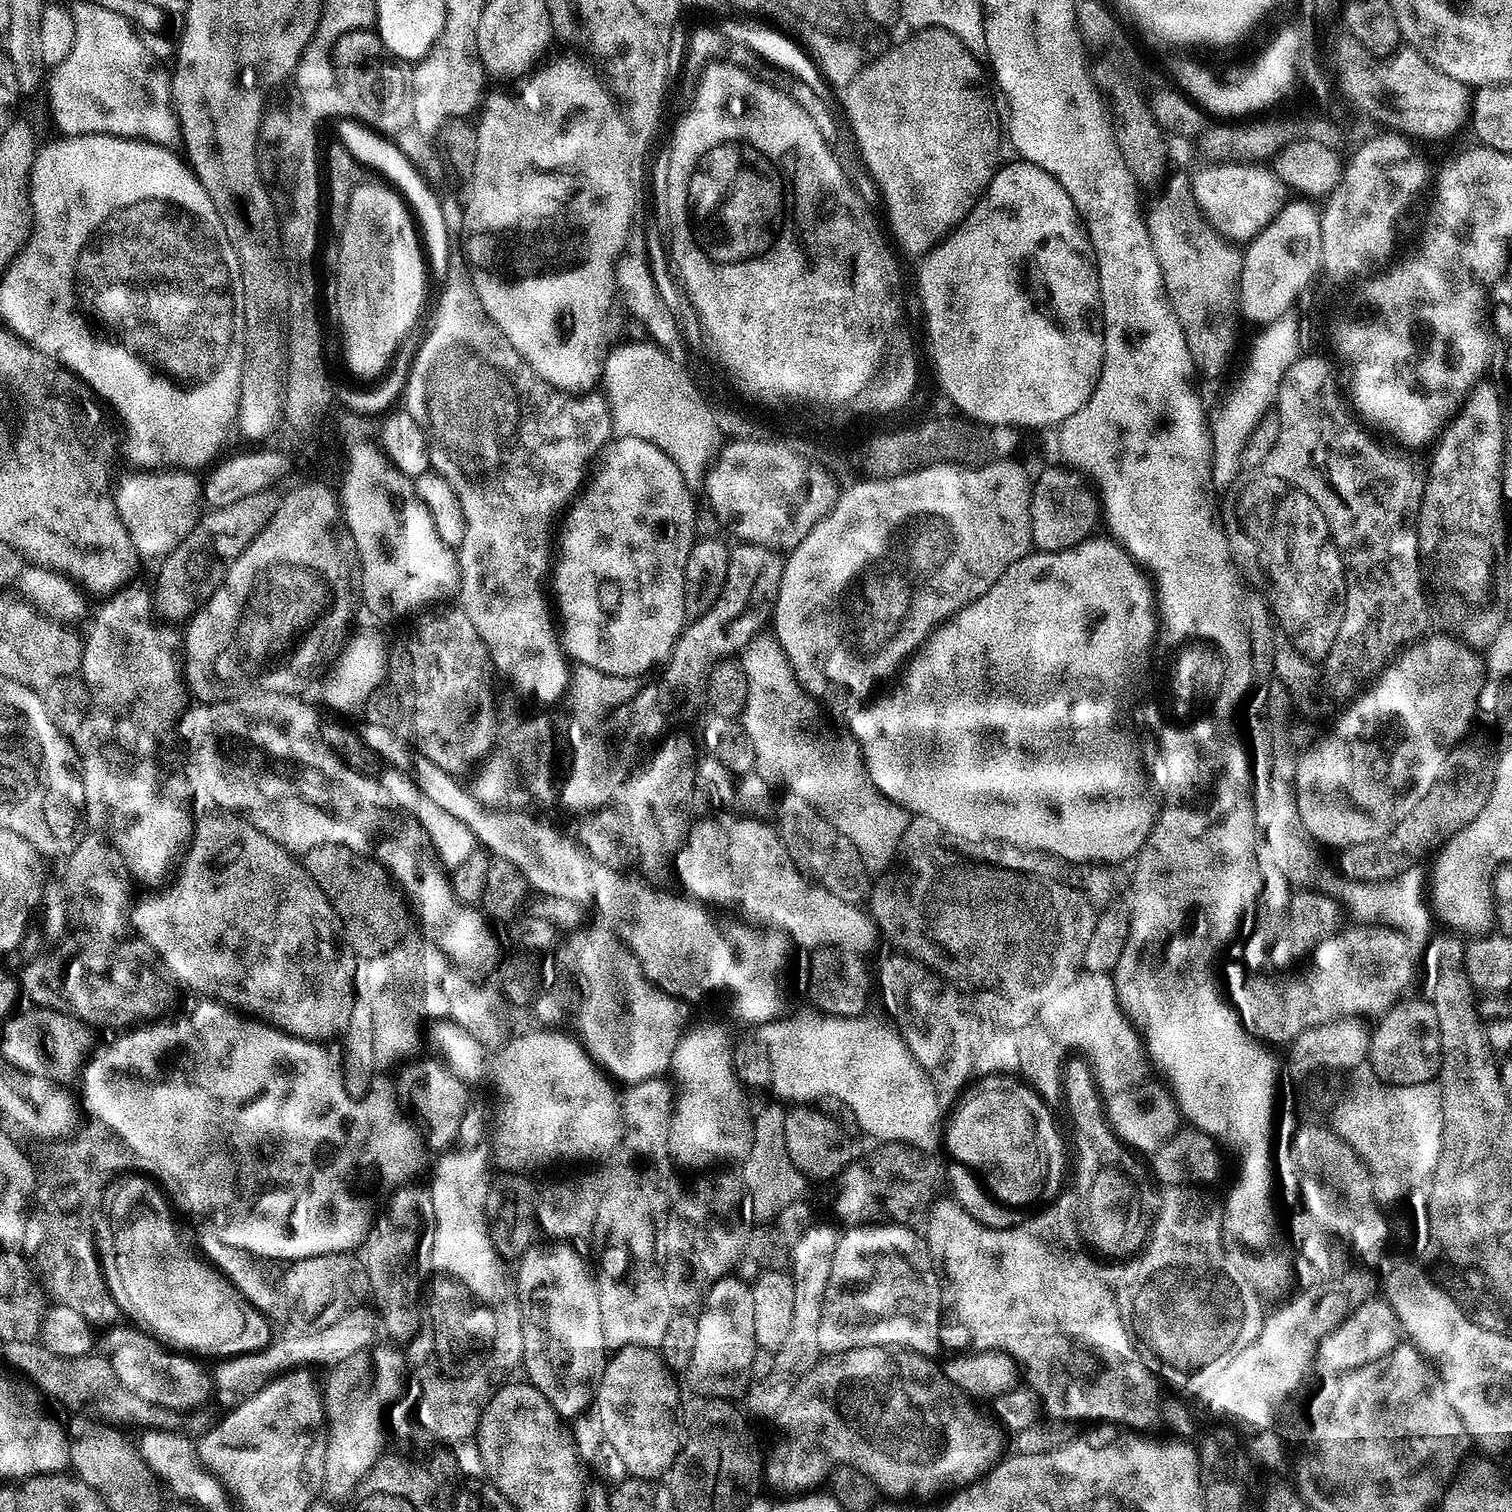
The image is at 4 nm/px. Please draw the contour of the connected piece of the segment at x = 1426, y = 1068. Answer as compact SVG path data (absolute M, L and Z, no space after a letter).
M1400 998L1392 1004L1387 1011L1377 1019L1377 1024L1370 1028L1367 1037L1368 1064L1377 1081L1387 1084L1416 1084L1427 1081L1433 1075L1434 1065L1438 1060L1438 1041L1436 1039L1437 1022L1434 1018L1434 1006L1430 1006L1423 998L1417 1000L1406 1000Z

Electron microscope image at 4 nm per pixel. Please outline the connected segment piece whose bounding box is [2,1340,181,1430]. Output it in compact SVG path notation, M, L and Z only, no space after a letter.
M6 1340L3 1341L4 1356L25 1376L28 1380L33 1380L46 1395L52 1400L57 1400L64 1408L69 1408L69 1413L83 1414L89 1418L99 1418L101 1421L112 1424L142 1424L144 1428L150 1430L176 1430L181 1426L181 1413L175 1408L164 1408L161 1404L151 1404L146 1402L146 1398L138 1398L134 1394L130 1394L130 1390L126 1390L122 1386L122 1382L118 1382L118 1378L112 1369L111 1359L104 1360L97 1354L89 1354L86 1356L59 1356L50 1350L46 1350L44 1345L36 1340Z

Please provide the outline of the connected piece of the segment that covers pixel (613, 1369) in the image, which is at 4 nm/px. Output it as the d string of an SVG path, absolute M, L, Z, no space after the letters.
M629 1342L620 1347L605 1362L604 1369L602 1364L595 1381L599 1435L614 1446L614 1454L622 1458L629 1477L652 1482L655 1476L667 1473L676 1449L674 1412L668 1409L672 1380L664 1369L665 1361L651 1348Z

